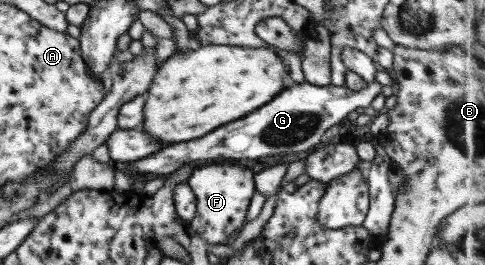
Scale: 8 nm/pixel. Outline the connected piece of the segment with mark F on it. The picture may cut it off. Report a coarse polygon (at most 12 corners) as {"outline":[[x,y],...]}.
{"outline":[[232,161],[186,179],[196,213],[184,226],[207,244],[241,230],[254,193]]}

